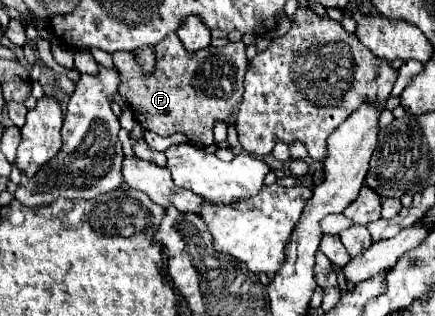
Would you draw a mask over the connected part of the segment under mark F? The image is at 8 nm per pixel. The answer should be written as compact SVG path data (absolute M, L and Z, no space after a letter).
M172 32L162 42L154 44L152 50L156 56L156 64L154 64L154 72L150 76L144 76L140 64L134 62L136 58L132 56L132 52L114 52L112 54L114 66L120 72L118 94L130 102L134 118L138 120L138 124L144 130L156 132L158 136L172 136L176 132L182 132L182 134L190 136L192 140L200 140L206 146L210 146L214 142L214 136L212 136L214 124L216 122L228 124L230 116L242 104L242 94L244 94L242 82L244 82L244 74L246 74L246 44L244 42L236 42L236 44L228 42L224 48L208 46L198 52L188 52L188 50L184 50L178 34Z

